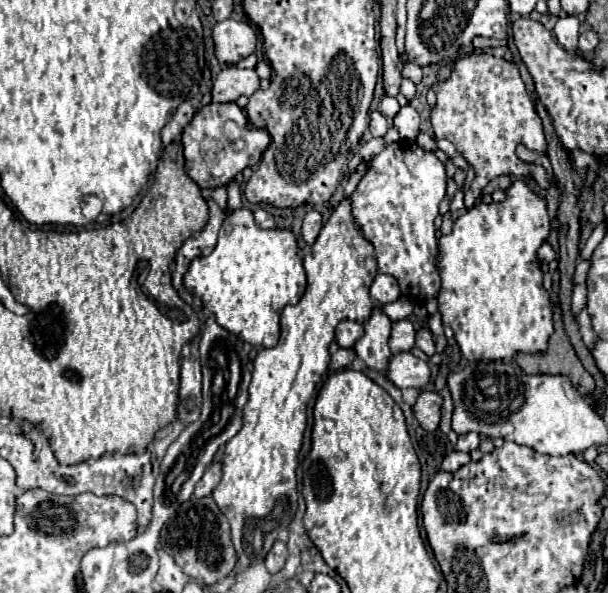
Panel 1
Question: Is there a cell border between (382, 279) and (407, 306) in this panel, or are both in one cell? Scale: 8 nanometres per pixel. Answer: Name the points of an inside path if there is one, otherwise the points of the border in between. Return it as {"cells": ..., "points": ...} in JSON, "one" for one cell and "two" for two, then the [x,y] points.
{"cells":"two","points":[[379,306],[395,302],[395,300],[398,300],[401,295]]}

